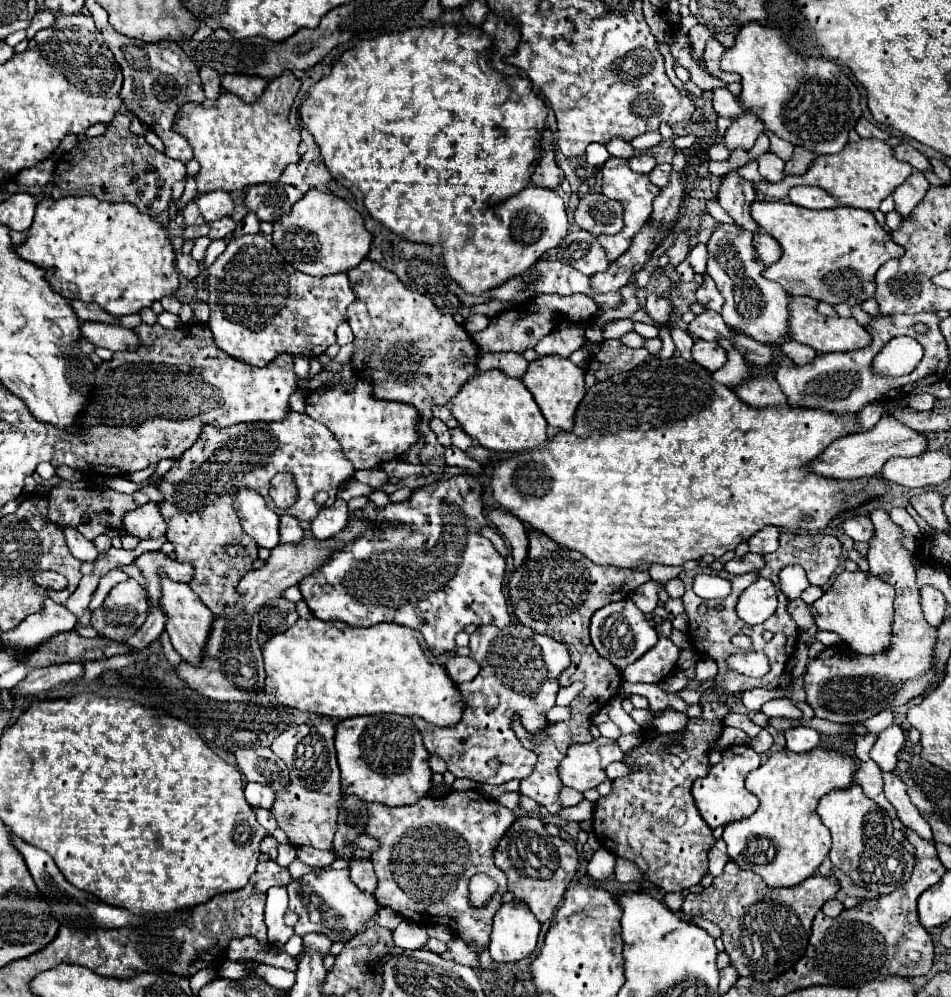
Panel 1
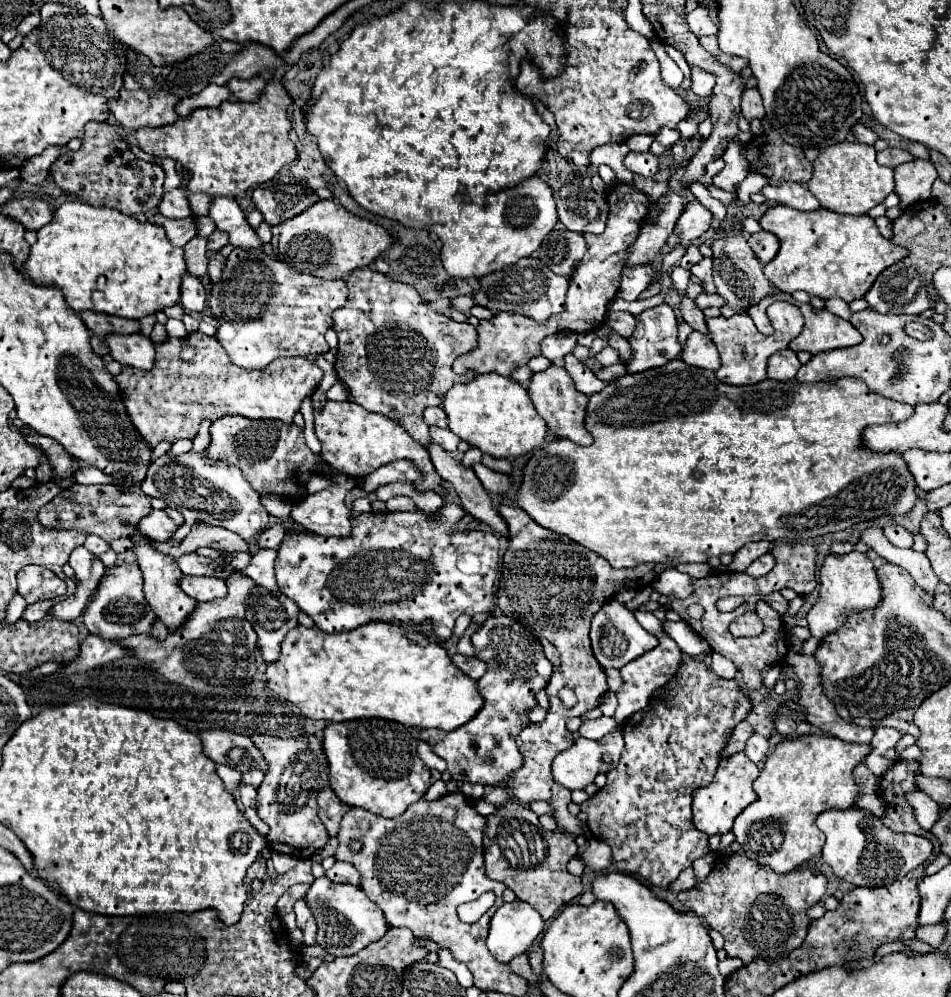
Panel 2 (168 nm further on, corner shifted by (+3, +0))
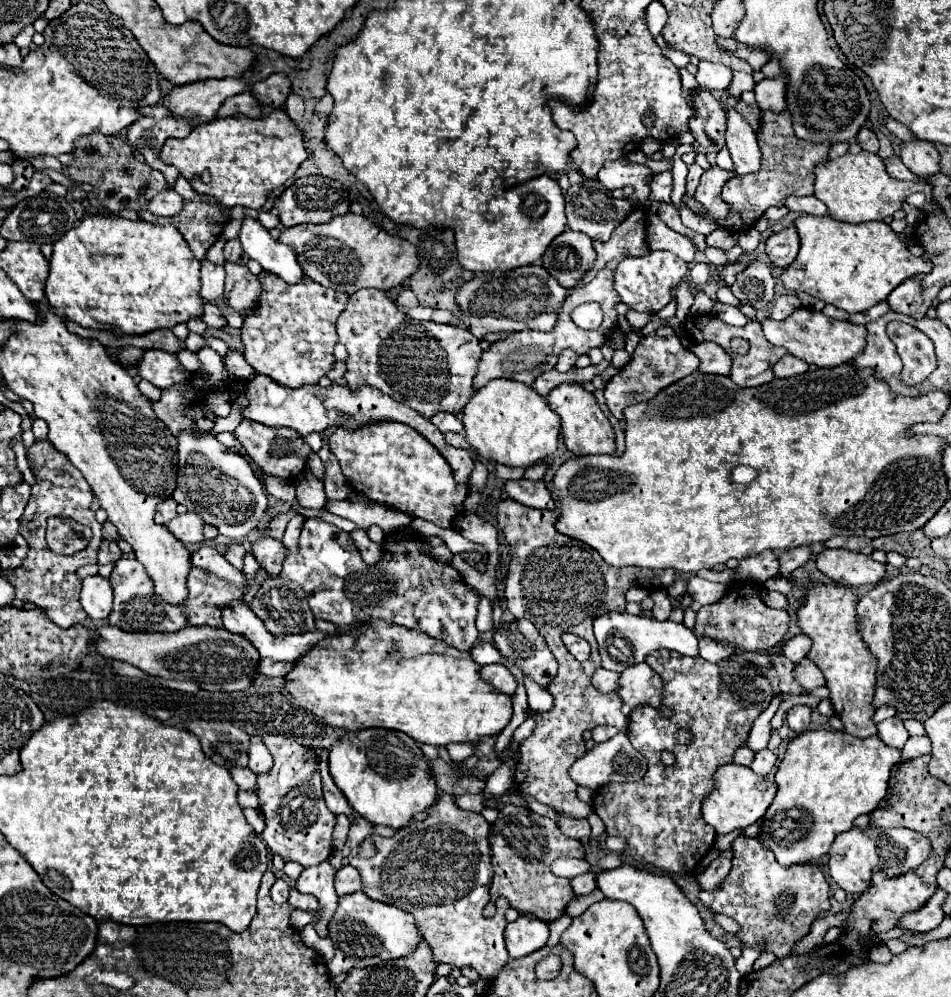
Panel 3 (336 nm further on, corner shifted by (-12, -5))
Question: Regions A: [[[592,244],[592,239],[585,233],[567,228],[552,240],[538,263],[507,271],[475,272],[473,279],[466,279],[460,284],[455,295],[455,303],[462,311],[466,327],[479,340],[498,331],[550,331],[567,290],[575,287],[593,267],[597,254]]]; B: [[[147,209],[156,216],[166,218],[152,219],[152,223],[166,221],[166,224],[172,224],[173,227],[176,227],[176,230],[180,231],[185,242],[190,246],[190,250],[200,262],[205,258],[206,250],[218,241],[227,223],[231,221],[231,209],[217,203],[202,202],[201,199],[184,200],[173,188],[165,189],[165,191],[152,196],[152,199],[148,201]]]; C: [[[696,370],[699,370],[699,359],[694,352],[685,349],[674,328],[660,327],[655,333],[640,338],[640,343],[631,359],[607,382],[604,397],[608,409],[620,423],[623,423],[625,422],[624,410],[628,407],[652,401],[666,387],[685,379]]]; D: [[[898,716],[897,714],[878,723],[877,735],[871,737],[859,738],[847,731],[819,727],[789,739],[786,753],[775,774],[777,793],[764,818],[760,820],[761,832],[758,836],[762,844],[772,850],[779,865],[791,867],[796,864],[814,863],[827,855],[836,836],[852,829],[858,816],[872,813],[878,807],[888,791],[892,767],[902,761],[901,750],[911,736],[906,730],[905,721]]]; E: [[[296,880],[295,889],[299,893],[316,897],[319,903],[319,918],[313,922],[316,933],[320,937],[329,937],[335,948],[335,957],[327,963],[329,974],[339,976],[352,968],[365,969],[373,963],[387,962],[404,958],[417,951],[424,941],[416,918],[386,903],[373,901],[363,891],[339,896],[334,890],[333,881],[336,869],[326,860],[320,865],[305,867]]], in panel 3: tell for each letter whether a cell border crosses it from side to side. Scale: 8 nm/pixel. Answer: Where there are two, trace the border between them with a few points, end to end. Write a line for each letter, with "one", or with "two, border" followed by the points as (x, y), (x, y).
A: two, border (537, 264), (552, 277), (566, 290)
B: two, border (185, 200), (179, 211), (172, 216), (165, 217)
C: one
D: two, border (877, 735), (884, 743), (900, 750)
E: two, border (339, 896), (335, 911), (326, 926), (327, 935)

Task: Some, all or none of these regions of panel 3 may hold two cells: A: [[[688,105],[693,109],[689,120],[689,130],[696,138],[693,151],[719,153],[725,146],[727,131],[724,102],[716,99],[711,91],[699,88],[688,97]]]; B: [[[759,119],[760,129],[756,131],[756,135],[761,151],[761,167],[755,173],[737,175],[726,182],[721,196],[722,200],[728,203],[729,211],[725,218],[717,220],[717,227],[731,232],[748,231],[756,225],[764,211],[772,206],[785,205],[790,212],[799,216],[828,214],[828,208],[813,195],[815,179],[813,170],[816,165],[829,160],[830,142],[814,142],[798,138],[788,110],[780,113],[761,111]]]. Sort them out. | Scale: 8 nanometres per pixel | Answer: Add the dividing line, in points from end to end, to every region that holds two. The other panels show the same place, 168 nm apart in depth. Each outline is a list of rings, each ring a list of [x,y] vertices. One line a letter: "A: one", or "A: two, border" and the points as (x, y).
A: one
B: two, border (812, 195), (790, 195), (783, 201), (784, 204)

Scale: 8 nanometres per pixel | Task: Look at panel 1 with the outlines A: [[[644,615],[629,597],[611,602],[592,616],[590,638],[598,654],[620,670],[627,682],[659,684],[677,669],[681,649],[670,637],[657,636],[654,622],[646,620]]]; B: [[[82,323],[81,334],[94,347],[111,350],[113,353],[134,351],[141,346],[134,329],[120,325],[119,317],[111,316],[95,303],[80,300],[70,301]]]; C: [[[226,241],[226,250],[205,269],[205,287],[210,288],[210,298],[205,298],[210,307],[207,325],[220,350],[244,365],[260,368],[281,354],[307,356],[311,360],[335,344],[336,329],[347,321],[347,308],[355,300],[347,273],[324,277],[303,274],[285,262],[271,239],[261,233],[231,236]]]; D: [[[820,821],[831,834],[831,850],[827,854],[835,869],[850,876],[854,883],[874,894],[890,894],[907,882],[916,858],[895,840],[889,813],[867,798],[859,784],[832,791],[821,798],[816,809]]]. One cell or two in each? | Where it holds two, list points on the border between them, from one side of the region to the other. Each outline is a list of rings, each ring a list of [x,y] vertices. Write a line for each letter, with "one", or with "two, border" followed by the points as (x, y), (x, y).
A: two, border (657, 636), (655, 643), (649, 649), (621, 671)
B: two, border (83, 323), (85, 321), (95, 321), (119, 325)
C: one
D: one

